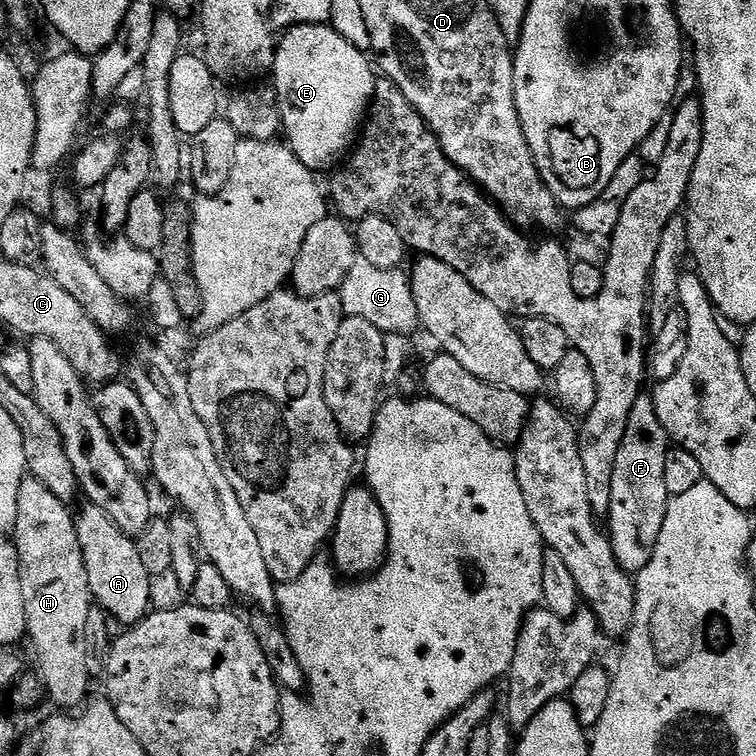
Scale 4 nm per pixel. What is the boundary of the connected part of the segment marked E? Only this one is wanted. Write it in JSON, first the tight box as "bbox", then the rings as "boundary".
{"bbox":[270,23,377,174],"boundary":[[[327,23],[294,25],[281,36],[275,45],[276,58],[270,76],[276,79],[274,87],[280,107],[283,139],[298,162],[314,174],[320,174],[323,168],[335,169],[349,155],[368,115],[368,105],[372,102],[372,91],[377,81],[377,77],[372,76],[373,61],[371,64],[365,53],[350,46],[350,42],[346,42],[346,38]]]}

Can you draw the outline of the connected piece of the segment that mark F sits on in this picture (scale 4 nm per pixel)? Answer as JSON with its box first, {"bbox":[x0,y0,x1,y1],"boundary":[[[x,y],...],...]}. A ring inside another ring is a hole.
{"bbox":[607,394,670,576],"boundary":[[[642,394],[630,410],[625,434],[615,458],[611,478],[611,500],[607,527],[615,561],[628,575],[635,576],[649,564],[665,521],[668,501],[663,471],[670,441],[658,420],[657,410],[649,395]]]}

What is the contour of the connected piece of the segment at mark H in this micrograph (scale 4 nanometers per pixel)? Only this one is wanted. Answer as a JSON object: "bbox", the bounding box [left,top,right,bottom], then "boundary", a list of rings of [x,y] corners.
{"bbox":[12,475,92,710],"boundary":[[[27,475],[17,492],[12,531],[12,543],[18,550],[22,598],[25,599],[27,639],[36,658],[36,674],[47,699],[62,710],[81,707],[89,695],[90,685],[86,670],[85,630],[92,599],[75,519],[68,509],[42,482]]]}

